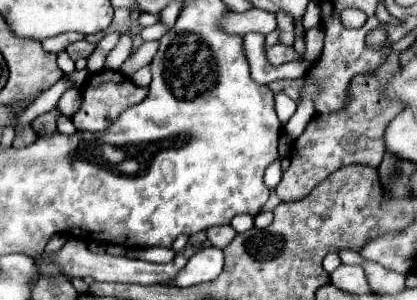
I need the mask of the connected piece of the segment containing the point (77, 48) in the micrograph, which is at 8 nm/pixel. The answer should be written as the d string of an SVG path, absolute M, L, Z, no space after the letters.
M84 39L84 41L72 43L66 51L68 51L68 55L70 55L74 61L78 61L78 59L88 59L88 57L92 55L94 47L96 47L96 45L92 45L92 43L88 43L88 41Z

